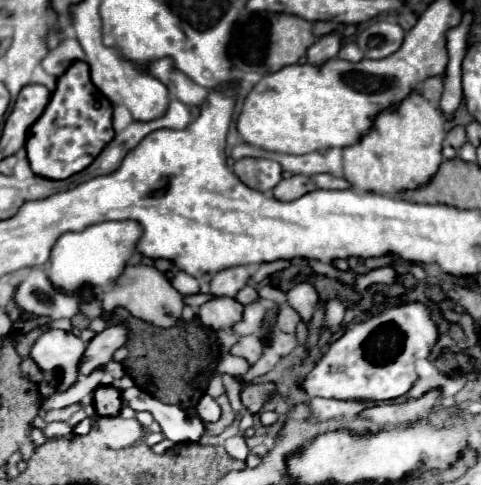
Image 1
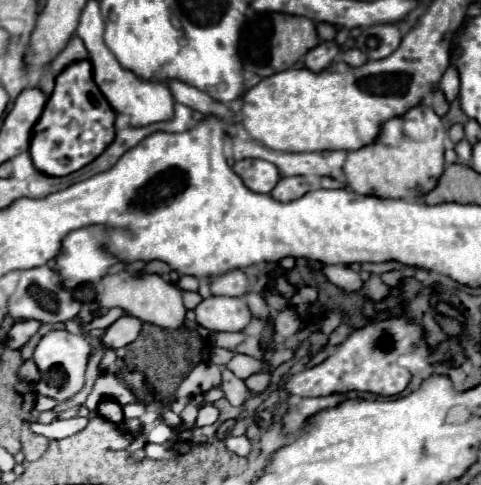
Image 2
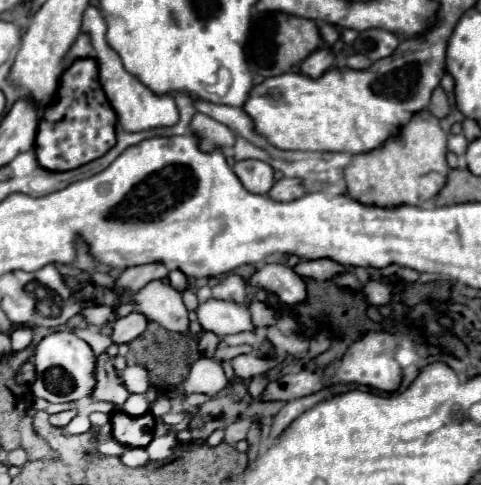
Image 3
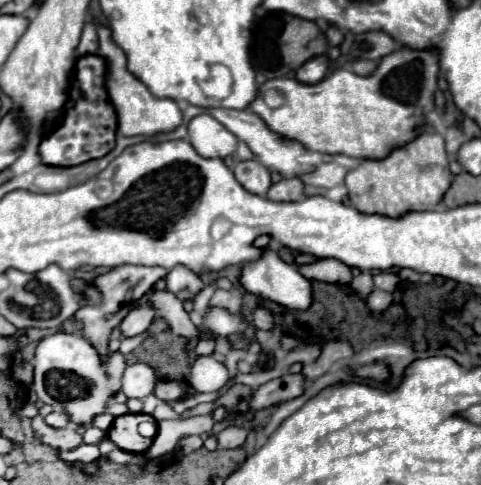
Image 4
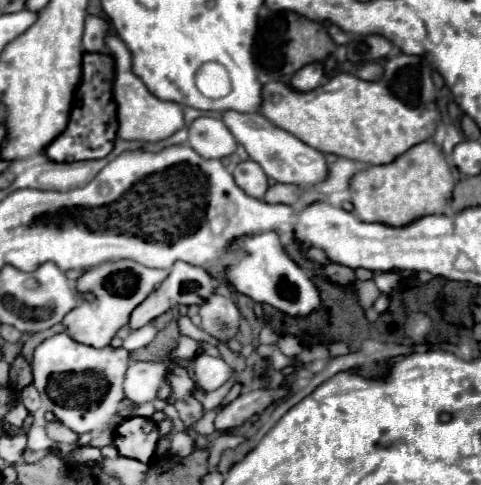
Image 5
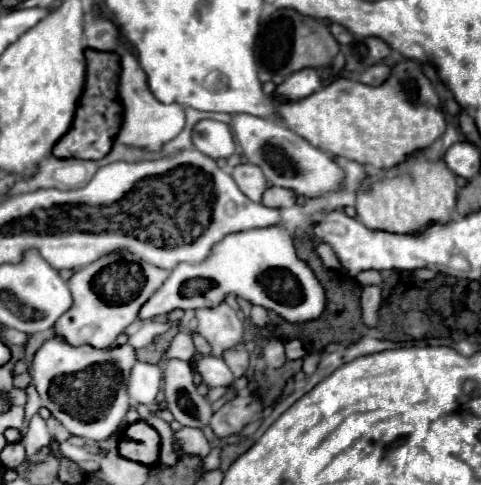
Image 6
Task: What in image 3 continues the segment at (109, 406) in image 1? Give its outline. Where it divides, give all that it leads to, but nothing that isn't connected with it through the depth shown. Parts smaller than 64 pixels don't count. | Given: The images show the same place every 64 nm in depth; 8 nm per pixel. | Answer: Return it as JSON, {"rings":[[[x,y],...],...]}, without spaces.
{"rings":[[[122,412],[112,414],[112,436],[118,444],[128,448],[146,448],[152,440],[152,434],[144,434],[142,428],[154,424],[152,414],[144,414],[140,418],[132,418]]]}

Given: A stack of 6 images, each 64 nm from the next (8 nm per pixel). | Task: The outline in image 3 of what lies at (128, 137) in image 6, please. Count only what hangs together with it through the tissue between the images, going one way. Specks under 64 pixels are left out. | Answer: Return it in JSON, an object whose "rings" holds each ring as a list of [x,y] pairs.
{"rings":[[[90,6],[84,12],[84,22],[82,22],[82,32],[88,32],[92,38],[92,46],[96,50],[96,60],[100,64],[100,84],[112,104],[112,108],[118,114],[118,120],[122,124],[122,128],[126,132],[142,132],[142,130],[150,130],[150,128],[166,128],[166,126],[174,126],[178,122],[178,108],[174,102],[172,94],[164,94],[164,96],[156,96],[148,86],[144,86],[136,76],[132,76],[130,72],[124,70],[122,60],[118,56],[116,50],[112,50],[106,42],[106,22],[102,18],[102,14],[98,12],[98,8]]]}

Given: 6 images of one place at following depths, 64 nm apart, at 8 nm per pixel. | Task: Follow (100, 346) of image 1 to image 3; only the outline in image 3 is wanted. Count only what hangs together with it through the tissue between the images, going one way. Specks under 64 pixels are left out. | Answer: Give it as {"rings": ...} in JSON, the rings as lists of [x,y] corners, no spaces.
{"rings":[[[130,312],[128,316],[124,318],[118,318],[114,322],[114,334],[112,334],[112,340],[116,344],[122,344],[122,342],[132,342],[136,340],[138,336],[142,336],[142,332],[146,330],[148,326],[148,318],[140,312]]]}

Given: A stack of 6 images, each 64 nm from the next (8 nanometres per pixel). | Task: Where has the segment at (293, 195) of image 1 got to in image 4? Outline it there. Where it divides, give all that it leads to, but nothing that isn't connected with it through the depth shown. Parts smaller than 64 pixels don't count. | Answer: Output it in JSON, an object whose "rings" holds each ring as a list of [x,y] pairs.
{"rings":[[[282,178],[270,186],[266,198],[274,202],[298,202],[304,198],[304,182],[300,178]]]}

